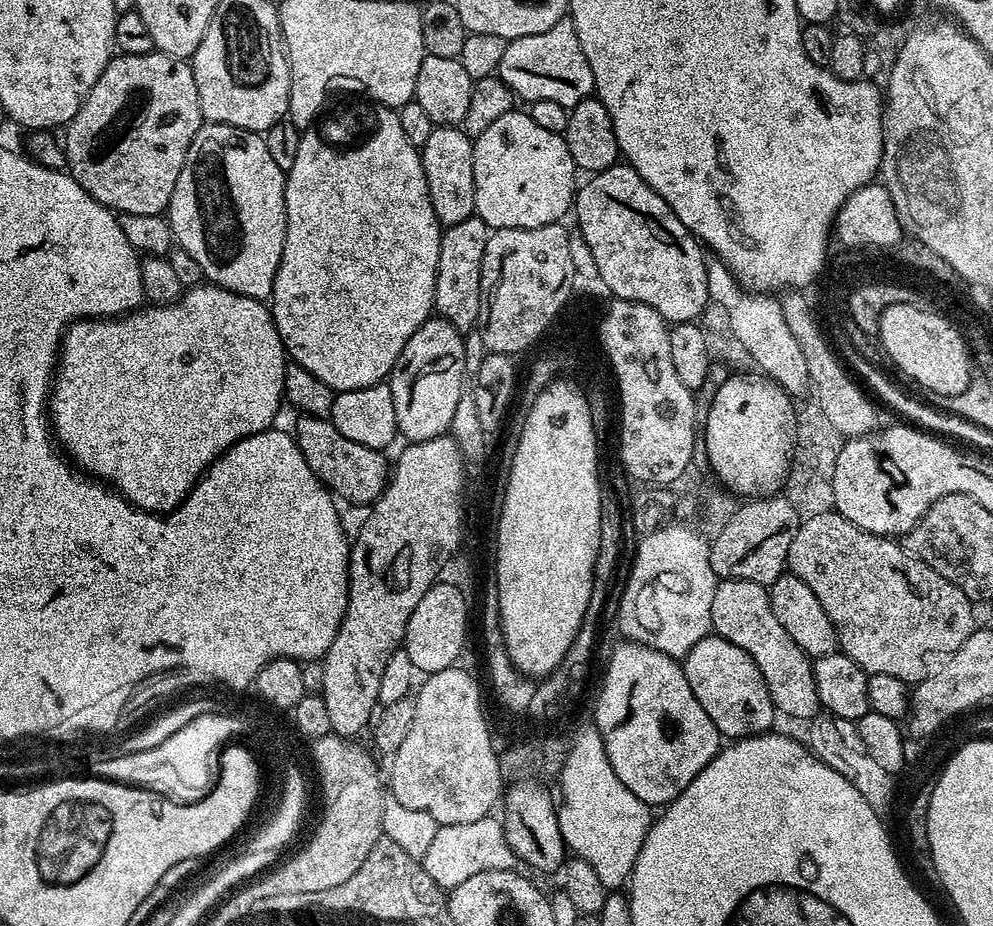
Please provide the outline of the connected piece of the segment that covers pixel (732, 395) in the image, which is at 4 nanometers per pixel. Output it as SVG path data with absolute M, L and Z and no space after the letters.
M763 374L756 376L729 375L726 382L714 394L710 414L706 418L706 430L702 433L702 452L708 455L708 464L716 471L725 489L741 489L742 494L773 494L785 487L782 465L788 464L788 443L796 440L798 413L792 409L793 397L780 385Z

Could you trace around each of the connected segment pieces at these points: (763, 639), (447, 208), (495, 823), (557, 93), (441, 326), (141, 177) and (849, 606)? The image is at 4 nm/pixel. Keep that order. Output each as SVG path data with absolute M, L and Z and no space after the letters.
M721 579L714 590L712 627L715 635L726 638L726 642L734 642L734 646L742 646L742 650L746 650L746 654L754 658L754 666L762 670L762 678L770 690L770 698L776 705L777 713L784 715L785 712L796 720L808 722L821 711L818 687L815 686L815 676L812 673L813 661L798 646L798 642L794 642L794 638L790 638L790 634L782 630L778 618L774 618L772 597L767 587L758 582Z
M436 126L426 146L420 148L420 161L426 174L426 186L430 190L430 202L441 225L466 222L466 218L473 216L476 211L473 143L473 137L467 136L463 127Z
M491 815L468 824L437 827L434 842L421 859L430 878L445 890L451 890L480 871L511 870L517 862L512 847L506 842L503 823Z
M570 18L554 22L554 26L542 30L542 34L530 34L509 42L506 54L502 54L498 75L503 84L511 88L513 97L520 99L521 96L524 102L558 102L558 106L569 110L589 99L596 90L594 70L590 70L590 62L586 62L586 54L582 54L582 42L578 42L578 30L574 30Z
M429 318L406 342L390 373L396 430L403 439L405 436L405 441L418 444L449 431L464 392L464 367L468 364L464 340L450 322Z
M155 50L146 54L113 55L112 60L106 66L106 70L102 70L98 82L94 82L94 90L90 90L90 94L86 94L78 114L74 114L74 118L68 121L63 129L63 132L65 132L64 136L62 135L62 143L67 171L82 186L82 190L86 190L86 194L90 194L102 206L112 209L117 214L125 212L126 214L154 214L159 216L168 211L168 203L174 194L174 186L178 186L178 174L182 174L184 169L186 154L190 150L190 142L194 142L194 138L203 123L205 123L205 119L198 102L198 86L194 82L192 66L188 60L179 60Z
M835 510L805 517L798 527L793 542L790 543L787 558L787 569L791 575L801 578L802 582L810 586L810 590L814 591L814 596L818 598L827 617L830 618L831 624L834 625L839 651L850 657L854 662L858 662L858 666L862 666L864 671L869 674L894 674L894 678L904 681L909 686L915 686L936 672L937 665L932 664L932 660L940 662L951 656L958 650L958 646L962 646L962 642L966 642L966 638L970 638L970 634L974 630L974 623L972 624L974 604L973 601L966 598L966 594L961 588L954 586L954 582L946 582L946 578L942 578L942 574L938 574L938 570L926 566L926 562L922 562L904 551L895 539L876 536L873 532L862 530L858 526L854 526L854 522L850 522Z

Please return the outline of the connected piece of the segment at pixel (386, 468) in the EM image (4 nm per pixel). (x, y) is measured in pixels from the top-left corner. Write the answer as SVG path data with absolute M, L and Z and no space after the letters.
M301 415L296 424L294 439L298 450L302 450L302 458L306 458L306 466L324 483L329 492L341 501L349 500L352 504L371 506L384 493L390 475L390 460L378 448L358 446L358 442L350 442L350 438L342 438L332 425L331 419L323 416Z

